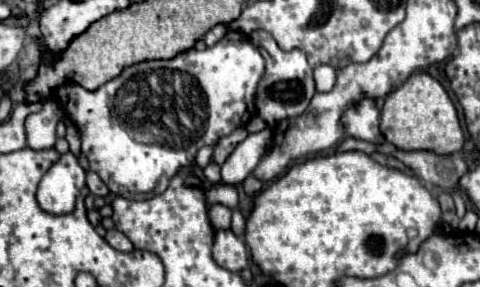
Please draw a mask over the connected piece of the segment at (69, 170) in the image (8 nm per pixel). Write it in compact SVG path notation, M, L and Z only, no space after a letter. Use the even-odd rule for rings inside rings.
M67 152L43 174L37 188L37 202L47 214L71 214L75 210L75 192L85 186L85 170L75 154Z

